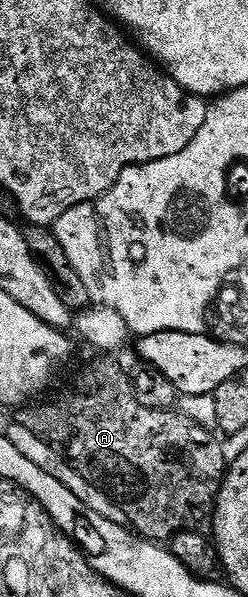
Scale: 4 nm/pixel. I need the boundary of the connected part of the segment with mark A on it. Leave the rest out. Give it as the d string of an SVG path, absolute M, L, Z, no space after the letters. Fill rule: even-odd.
M100 358L97 364L92 364L89 368L84 368L76 376L76 381L69 386L65 392L60 392L53 398L49 404L36 404L25 407L21 416L18 416L19 423L28 427L34 435L47 442L50 447L56 448L57 451L65 457L69 464L72 464L74 470L86 481L100 488L115 502L122 511L125 512L128 524L134 529L137 536L151 540L153 542L168 542L173 536L177 536L180 532L203 532L205 534L212 531L212 518L216 511L216 497L220 492L220 485L224 482L226 475L226 461L224 458L224 445L218 439L215 431L207 432L202 425L196 420L191 420L188 416L179 416L179 411L169 410L150 410L146 406L142 406L142 402L138 402L138 398L134 398L134 390L132 389L132 381L129 373L124 372L118 365L112 361L112 358Z

